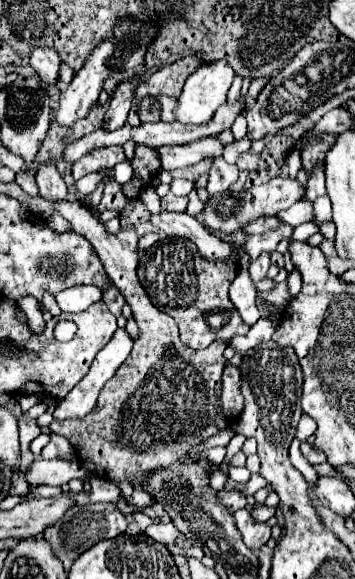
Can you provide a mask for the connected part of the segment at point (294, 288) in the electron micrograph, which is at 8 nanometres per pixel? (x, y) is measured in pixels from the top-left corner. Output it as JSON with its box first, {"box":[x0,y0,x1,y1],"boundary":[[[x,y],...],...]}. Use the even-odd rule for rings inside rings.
{"box":[287,269,302,297],"boundary":[[[293,269],[290,275],[287,278],[288,290],[289,293],[295,297],[301,290],[302,280],[301,275],[297,269]]]}

